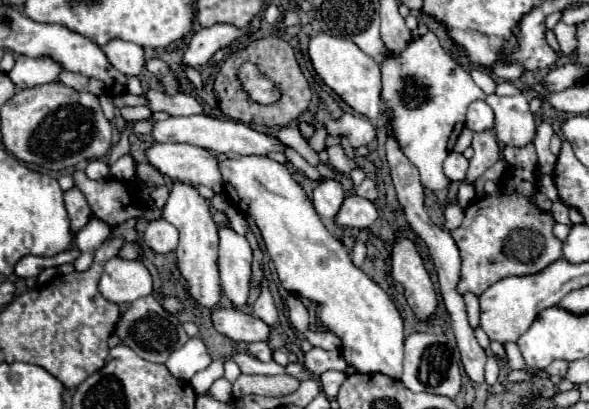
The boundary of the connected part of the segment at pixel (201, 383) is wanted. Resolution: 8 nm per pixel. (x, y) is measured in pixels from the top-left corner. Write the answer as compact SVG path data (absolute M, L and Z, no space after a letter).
M218 359L218 361L212 361L212 365L206 367L204 371L198 371L198 373L190 379L190 383L194 385L194 391L196 391L196 393L208 391L210 385L212 385L216 379L220 379L220 377L224 375L222 365L224 365L224 359Z

